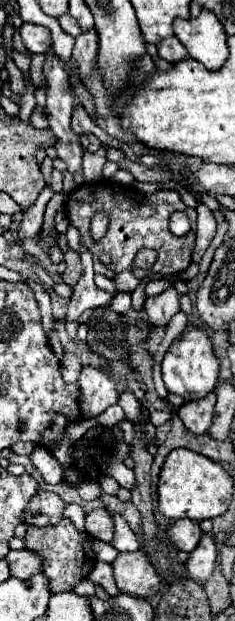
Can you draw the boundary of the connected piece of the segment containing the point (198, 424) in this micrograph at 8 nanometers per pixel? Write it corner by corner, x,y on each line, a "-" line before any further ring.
210,392
206,398
196,400
196,402
186,402
180,410
178,416
184,422
184,426
192,432
192,434
204,434
210,424
212,424
212,416
214,416
214,404
216,404
216,394

